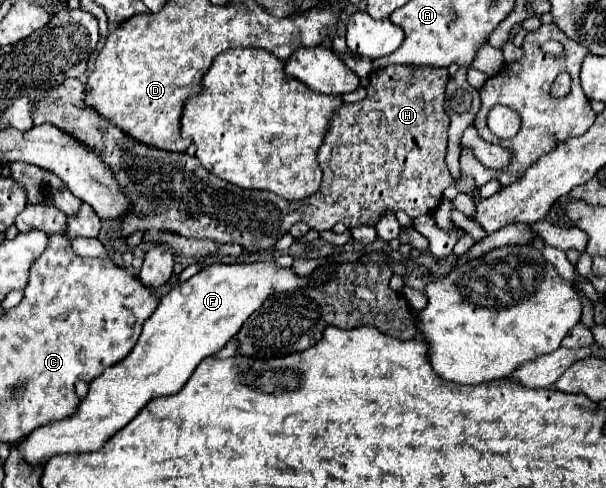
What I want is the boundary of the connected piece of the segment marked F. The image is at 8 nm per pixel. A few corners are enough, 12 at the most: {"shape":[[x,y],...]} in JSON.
{"shape":[[273,261],[209,265],[161,297],[133,351],[71,417],[29,433],[33,467],[99,451],[177,393],[277,291]]}

